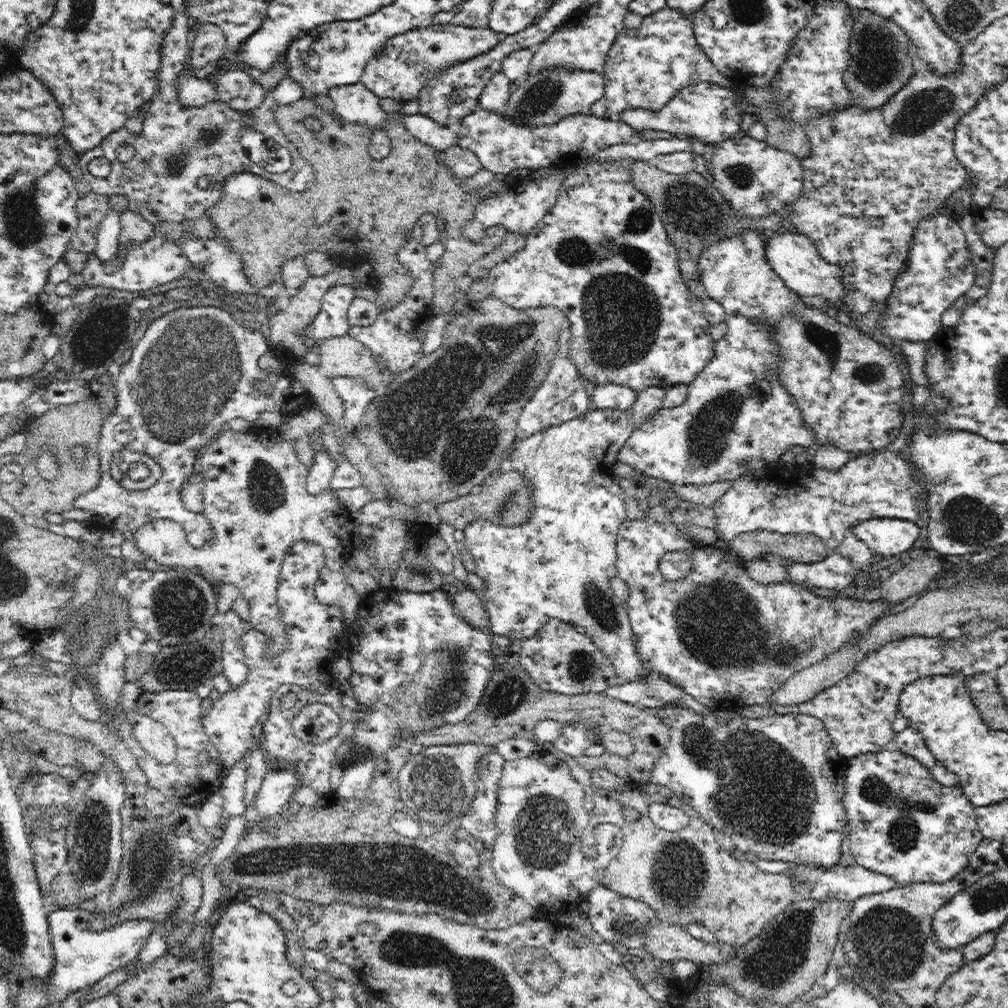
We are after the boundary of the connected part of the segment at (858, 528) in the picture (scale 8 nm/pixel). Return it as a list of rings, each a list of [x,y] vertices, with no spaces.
[[[873,518],[853,526],[853,532],[876,558],[890,558],[914,546],[920,527],[915,521],[902,518]]]

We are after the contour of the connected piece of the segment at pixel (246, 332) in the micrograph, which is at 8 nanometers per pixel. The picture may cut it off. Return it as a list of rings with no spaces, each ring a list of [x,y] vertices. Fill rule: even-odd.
[[[210,304],[192,306],[192,310],[178,308],[178,310],[172,310],[164,316],[160,316],[158,320],[154,320],[150,324],[144,338],[136,344],[136,348],[132,351],[132,358],[122,366],[122,372],[114,386],[114,392],[118,397],[116,410],[103,420],[101,427],[98,447],[101,474],[98,486],[95,486],[90,492],[81,494],[82,496],[74,501],[74,508],[90,513],[93,516],[90,520],[100,524],[104,531],[120,530],[123,534],[121,551],[128,562],[140,567],[151,566],[146,555],[136,547],[134,532],[140,526],[155,519],[169,519],[180,523],[186,533],[188,543],[194,547],[202,547],[214,537],[213,526],[204,515],[190,512],[184,508],[181,502],[180,486],[190,474],[193,474],[198,451],[212,443],[219,432],[227,427],[231,418],[243,418],[251,422],[266,410],[272,410],[272,413],[274,410],[280,410],[282,414],[296,415],[304,408],[306,411],[312,409],[313,401],[310,394],[294,376],[288,374],[270,376],[261,371],[258,362],[266,351],[272,351],[272,348],[268,346],[268,341],[261,331],[250,330],[250,328],[238,324],[226,310],[219,307],[214,308]],[[260,380],[266,380],[273,386],[268,397],[262,397],[254,389]],[[127,446],[138,452],[144,451],[163,470],[162,476],[158,478],[157,482],[150,488],[141,490],[140,493],[128,491],[115,482],[110,475],[112,453]]]

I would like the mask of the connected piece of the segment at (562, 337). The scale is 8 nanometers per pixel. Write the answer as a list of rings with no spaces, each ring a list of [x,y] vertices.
[[[564,323],[559,331],[558,354],[554,356],[550,372],[548,372],[545,380],[522,409],[515,439],[530,438],[530,436],[542,432],[550,426],[558,426],[574,418],[580,418],[589,411],[591,404],[589,388],[587,384],[583,383],[578,368],[570,359],[568,342],[570,342],[570,326],[568,323]]]

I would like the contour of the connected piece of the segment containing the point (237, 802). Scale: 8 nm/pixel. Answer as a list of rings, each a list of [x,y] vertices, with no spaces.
[[[244,758],[238,759],[236,764],[227,772],[223,778],[220,791],[223,796],[223,810],[232,816],[244,815],[245,808],[248,804],[243,799],[245,797],[245,782],[246,782],[246,761]]]

